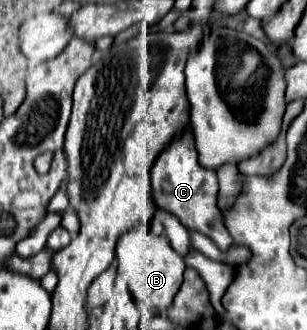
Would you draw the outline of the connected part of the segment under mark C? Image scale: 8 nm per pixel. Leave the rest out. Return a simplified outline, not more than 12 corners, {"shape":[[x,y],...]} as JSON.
{"shape":[[192,133],[152,167],[156,207],[228,251],[218,179],[200,167]]}

